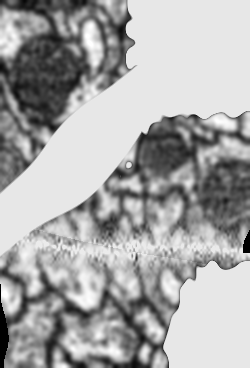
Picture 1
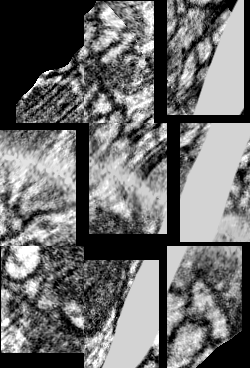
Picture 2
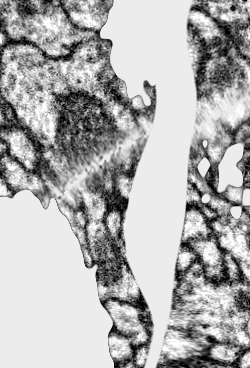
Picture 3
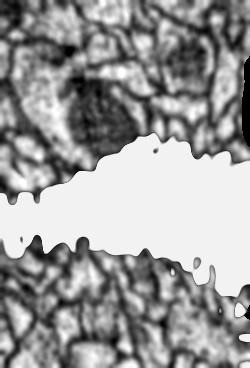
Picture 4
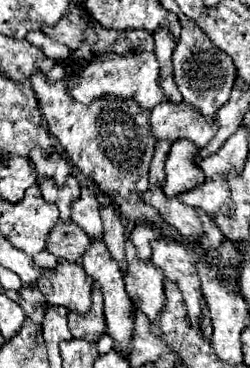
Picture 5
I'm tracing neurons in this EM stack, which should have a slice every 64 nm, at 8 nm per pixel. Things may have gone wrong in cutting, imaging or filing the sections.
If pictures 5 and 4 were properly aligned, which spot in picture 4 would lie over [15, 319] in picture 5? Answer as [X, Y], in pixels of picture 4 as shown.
[27, 327]

